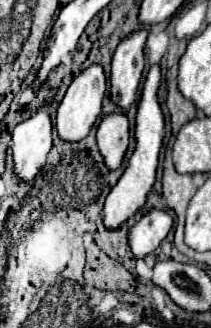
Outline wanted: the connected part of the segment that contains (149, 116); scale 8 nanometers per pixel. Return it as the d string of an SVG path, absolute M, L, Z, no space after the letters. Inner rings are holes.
M153 64L149 68L149 74L145 78L143 84L143 94L139 100L139 108L137 108L137 124L135 124L135 150L121 174L121 178L117 180L117 184L111 188L111 192L107 194L105 200L105 208L103 208L103 224L105 228L119 228L127 218L131 218L147 200L147 194L151 192L153 184L155 184L155 174L157 174L157 164L159 164L159 152L163 146L163 138L165 138L165 120L163 120L163 112L157 100L157 90L161 84L161 68L159 64Z

